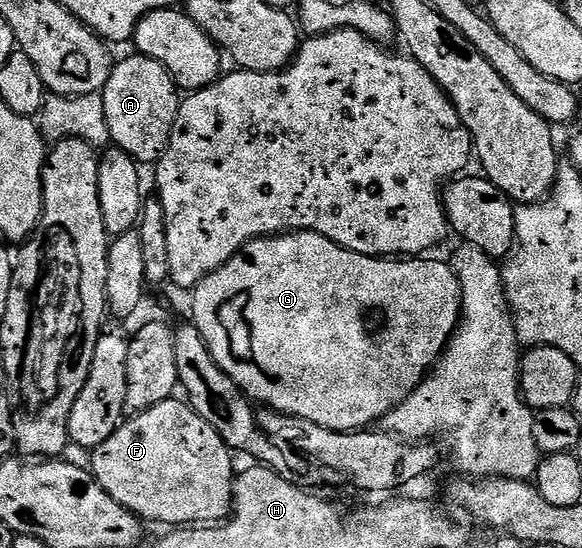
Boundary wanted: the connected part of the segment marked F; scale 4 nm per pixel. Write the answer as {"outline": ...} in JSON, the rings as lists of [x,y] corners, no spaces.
{"outline":[[[166,400],[124,419],[119,429],[91,452],[89,471],[109,498],[117,498],[117,502],[140,521],[160,520],[163,524],[171,524],[167,526],[211,526],[226,520],[233,511],[237,467],[231,461],[232,450],[213,426],[209,426],[187,402],[180,400]]]}

